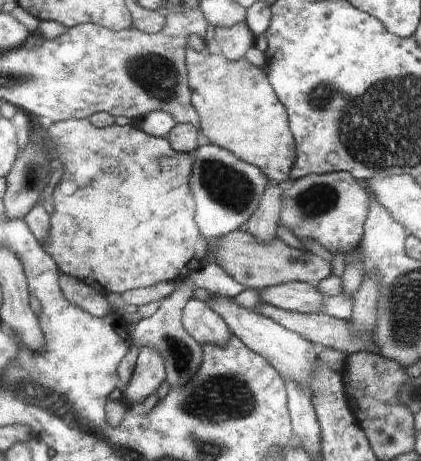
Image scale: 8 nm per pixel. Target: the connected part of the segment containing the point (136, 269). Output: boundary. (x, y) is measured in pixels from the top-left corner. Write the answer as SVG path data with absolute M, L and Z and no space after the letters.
M78 119L50 123L48 133L54 149L58 151L66 173L65 178L56 184L52 192L54 208L50 215L49 242L44 244L44 251L47 251L58 263L61 274L70 274L84 283L91 285L102 293L126 293L136 288L147 288L156 286L160 282L185 281L193 272L204 269L210 261L210 240L200 231L197 222L197 198L193 190L191 179L194 173L194 166L197 162L195 154L182 153L174 149L173 143L166 137L150 135L144 128L138 129L132 123L127 126L112 124L106 128L98 128L90 119Z

